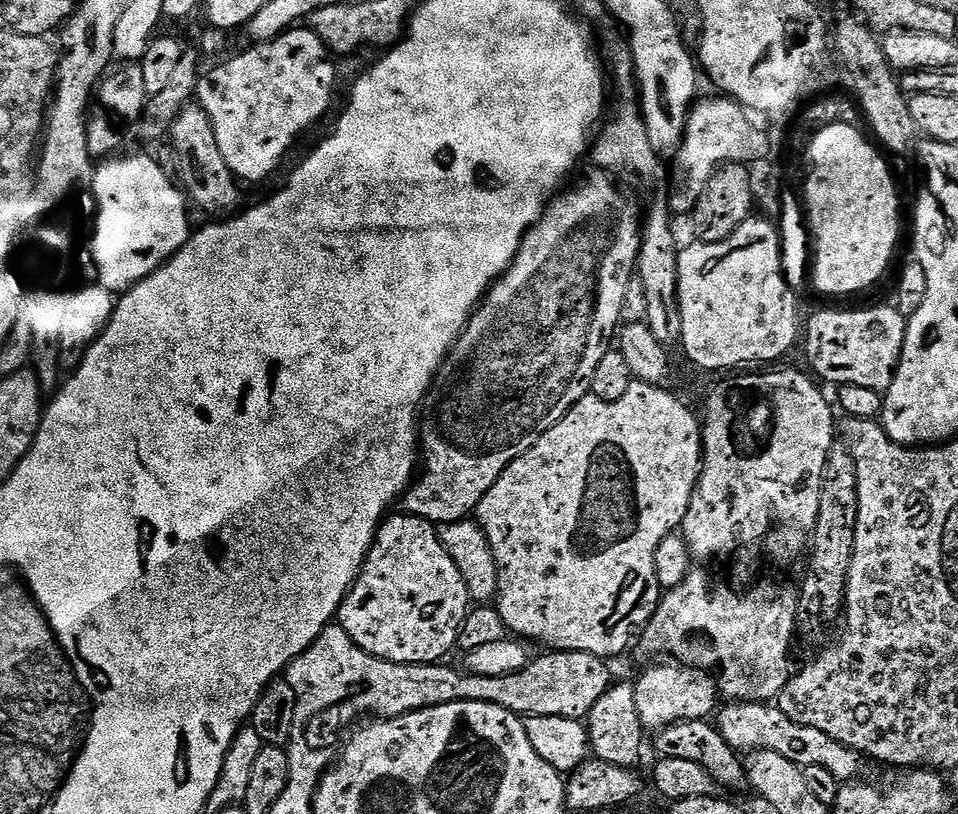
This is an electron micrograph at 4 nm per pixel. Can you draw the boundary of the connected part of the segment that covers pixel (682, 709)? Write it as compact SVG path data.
M656 662L653 664L656 665L646 669L640 677L635 677L634 680L638 718L644 723L645 729L659 730L674 722L703 720L713 715L714 709L717 707L718 693L715 679L707 671L695 666L681 666L676 662Z

